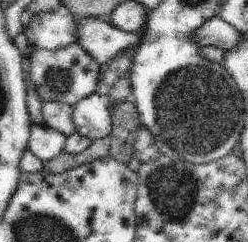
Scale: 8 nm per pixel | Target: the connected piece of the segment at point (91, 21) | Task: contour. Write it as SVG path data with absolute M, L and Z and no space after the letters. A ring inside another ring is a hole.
M89 18L77 19L76 42L104 68L122 51L137 49L143 33L126 32L115 27L109 19Z

